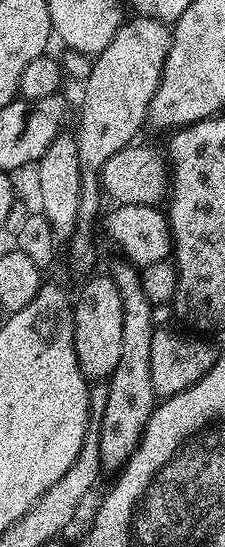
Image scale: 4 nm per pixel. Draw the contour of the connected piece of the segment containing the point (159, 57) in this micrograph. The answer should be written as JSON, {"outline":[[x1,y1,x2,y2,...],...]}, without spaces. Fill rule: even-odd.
{"outline":[[146,16,132,19,126,19,122,23,115,38,107,42,107,50,103,50,92,61,93,69,85,80,81,121,77,124,77,132,75,131,81,167,81,205,73,236,67,241,69,256,77,268,89,268,97,260,97,248,93,245,93,227,96,224,98,227,99,217,102,215,103,166,107,158,111,158,111,154,119,154,119,150,130,147,138,139,137,131,146,127,151,98,155,98,155,90,161,81,169,49,171,32,166,25]]}

